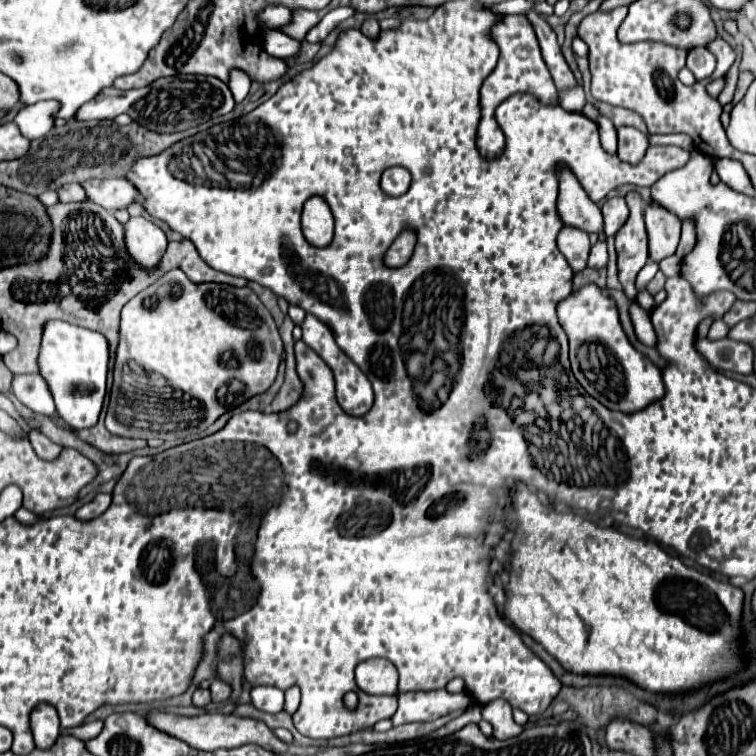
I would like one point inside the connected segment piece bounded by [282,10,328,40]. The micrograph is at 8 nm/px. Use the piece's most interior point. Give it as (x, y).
(303, 20)

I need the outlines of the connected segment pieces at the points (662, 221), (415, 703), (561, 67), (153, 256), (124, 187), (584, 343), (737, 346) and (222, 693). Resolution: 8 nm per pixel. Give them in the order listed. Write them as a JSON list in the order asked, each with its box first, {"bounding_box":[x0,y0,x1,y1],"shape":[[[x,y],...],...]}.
[{"bounding_box":[646,202,682,262],"shape":[[[650,202],[646,206],[646,230],[650,240],[650,260],[660,262],[676,252],[676,246],[680,242],[680,226],[682,220],[662,208],[656,202]]]},{"bounding_box":[392,690,472,726],"shape":[[[442,690],[406,692],[398,696],[398,710],[392,716],[394,726],[410,722],[430,722],[456,710],[466,710],[472,704],[468,694],[450,694]]]},{"bounding_box":[526,10,576,90],"shape":[[[530,10],[526,14],[536,30],[536,36],[538,36],[538,42],[540,42],[540,50],[542,50],[542,56],[544,56],[544,62],[558,86],[558,90],[566,90],[570,86],[576,84],[576,78],[570,70],[570,66],[566,64],[564,56],[562,56],[562,50],[558,46],[558,40],[556,40],[556,32],[552,30],[552,26],[540,16],[536,14],[534,10]]]},{"bounding_box":[124,218,168,268],"shape":[[[130,218],[124,224],[126,230],[126,246],[130,250],[130,256],[142,266],[152,268],[166,252],[168,240],[164,230],[146,218]]]},{"bounding_box":[82,178,138,214],"shape":[[[108,178],[108,180],[88,180],[82,184],[90,200],[114,214],[116,210],[126,210],[138,198],[138,188],[128,180]]]},{"bounding_box":[558,284,664,412],"shape":[[[586,284],[558,304],[558,320],[570,340],[570,362],[582,388],[610,410],[638,412],[664,396],[662,372],[628,342],[614,300],[598,286]]]},{"bounding_box":[696,338,754,374],"shape":[[[700,338],[696,342],[696,348],[718,370],[732,370],[732,372],[740,372],[740,374],[752,372],[754,354],[752,354],[752,348],[746,346],[744,342],[736,342],[730,338],[712,342],[708,338]]]},{"bounding_box":[210,680,232,702],"shape":[[[212,680],[212,686],[210,686],[210,692],[212,692],[212,700],[218,702],[218,700],[228,700],[230,698],[230,690],[232,686],[222,682],[222,680]]]}]

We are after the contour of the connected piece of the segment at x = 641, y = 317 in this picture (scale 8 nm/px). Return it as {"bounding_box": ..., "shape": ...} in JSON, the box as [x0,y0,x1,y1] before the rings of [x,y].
{"bounding_box":[630,302,656,346],"shape":[[[638,302],[630,304],[630,318],[632,318],[634,332],[636,332],[638,340],[646,346],[654,346],[656,344],[656,334],[654,334],[652,322],[650,322],[650,314],[646,314],[646,310]]]}

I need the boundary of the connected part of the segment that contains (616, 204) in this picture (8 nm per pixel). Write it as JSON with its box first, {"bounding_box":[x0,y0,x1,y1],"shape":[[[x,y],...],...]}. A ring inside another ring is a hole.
{"bounding_box":[602,196,628,236],"shape":[[[614,196],[614,198],[606,200],[606,204],[602,206],[602,214],[604,214],[604,232],[608,236],[616,234],[628,220],[626,200],[622,196]]]}

